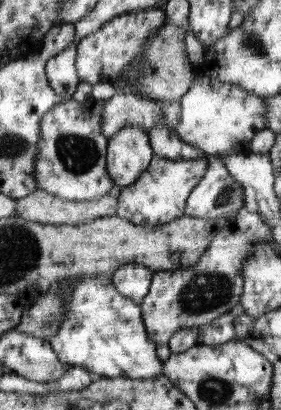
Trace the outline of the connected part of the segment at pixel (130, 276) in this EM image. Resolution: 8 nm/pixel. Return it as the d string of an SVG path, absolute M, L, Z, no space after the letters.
M129 262L114 269L110 276L121 294L140 304L151 289L154 274L152 268Z

